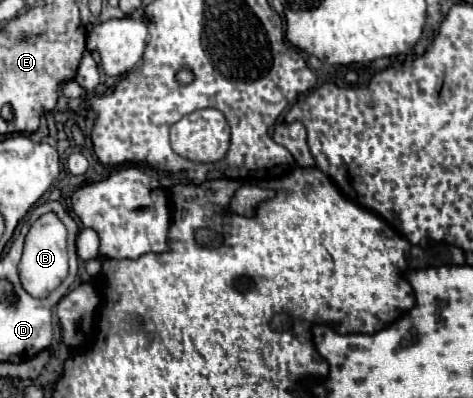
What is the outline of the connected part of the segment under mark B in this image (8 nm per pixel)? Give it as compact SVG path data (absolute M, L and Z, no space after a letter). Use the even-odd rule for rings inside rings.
M45 213L31 225L25 237L25 249L19 263L19 277L29 295L47 297L68 275L66 237L66 228L55 213Z

